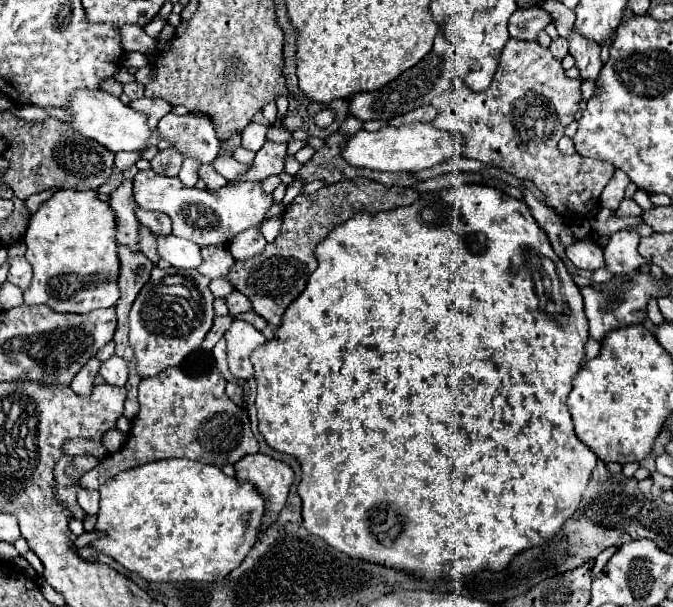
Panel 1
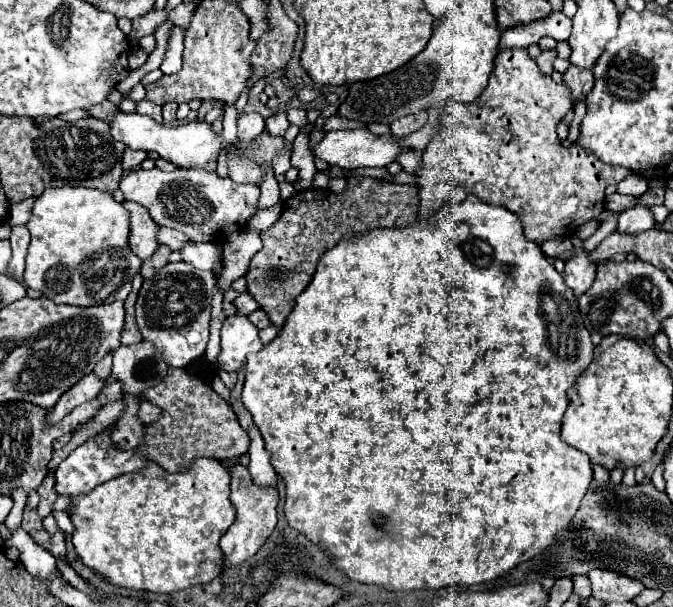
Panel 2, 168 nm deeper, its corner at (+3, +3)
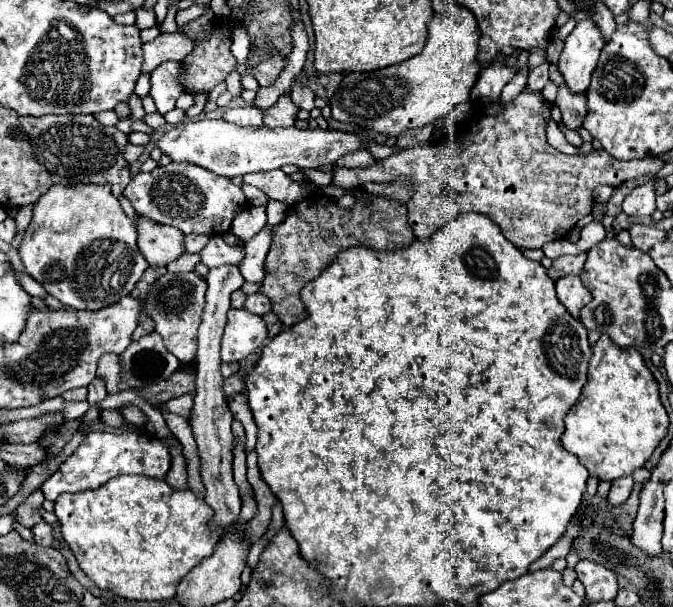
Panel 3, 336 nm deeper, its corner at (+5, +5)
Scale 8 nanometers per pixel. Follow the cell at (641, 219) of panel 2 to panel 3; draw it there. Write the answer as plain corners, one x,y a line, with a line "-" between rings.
646,180
644,184
630,190
630,194
622,202
622,210
630,216
650,216
656,210
654,200
654,180

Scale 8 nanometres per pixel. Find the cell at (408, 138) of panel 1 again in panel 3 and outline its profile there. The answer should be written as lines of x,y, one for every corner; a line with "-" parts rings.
222,118
218,120
194,120
182,122
162,134
156,140
156,146
168,154
174,162
190,162
198,164
214,174
234,178
250,172
274,170
284,164
296,164
298,168
320,168
326,164
334,164
340,156
348,152
356,152
364,148
362,138
350,132
336,130
298,130
292,128
242,128
234,126

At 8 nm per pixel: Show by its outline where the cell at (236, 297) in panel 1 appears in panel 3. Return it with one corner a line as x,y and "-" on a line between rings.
260,292
250,294
248,300
246,300
246,310
248,310
248,312
254,312
254,314
258,314
258,316
264,316
266,312
270,312
270,308
272,308
270,298
264,296
264,294
260,294

